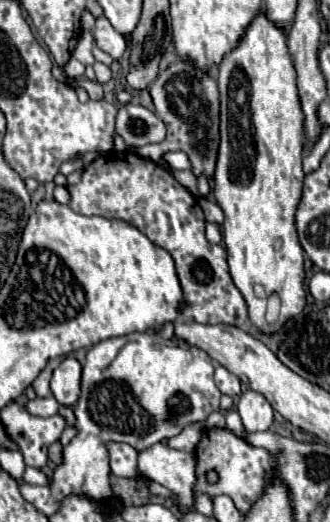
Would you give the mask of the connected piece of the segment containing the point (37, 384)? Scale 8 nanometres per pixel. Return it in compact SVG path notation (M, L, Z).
M53 359L49 361L49 365L39 373L39 377L33 381L33 387L35 387L35 393L37 397L49 397L51 395L51 389L49 389L49 379L51 379L51 373L53 369L59 365L61 361L59 359Z

